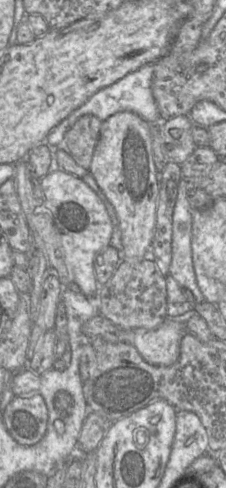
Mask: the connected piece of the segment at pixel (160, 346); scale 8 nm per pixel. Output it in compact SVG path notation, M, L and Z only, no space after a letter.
M167 317L153 329L126 330L126 341L151 365L170 366L180 356L180 345L187 332L184 317Z

